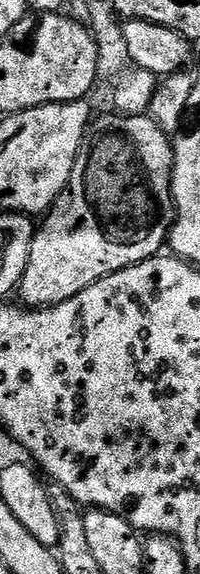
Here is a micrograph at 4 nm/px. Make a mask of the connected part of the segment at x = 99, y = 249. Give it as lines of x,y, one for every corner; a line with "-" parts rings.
110,111
107,117
94,117
92,124
86,134
86,140
82,149
78,152
76,163
72,167
72,175
70,182
66,184
66,189
54,200
53,207
45,214
43,225
37,226
34,242
32,243
32,251
28,255
28,267
22,276
22,283
18,286
17,296
22,296
21,304
31,309
50,309
53,305
64,303
68,299
72,299
76,295
80,295
80,291
84,291
88,287
92,287
92,283
96,283
100,279
104,279
108,275
112,275
121,269
132,267
136,263
146,261
149,257
159,256
163,252
164,246
167,244
170,228
174,225
174,188
172,187
172,179
174,178
174,146
172,144
171,134
164,132
153,117
149,115
126,115
123,116
117,111

